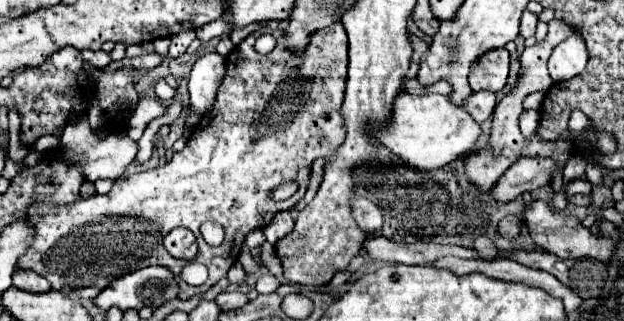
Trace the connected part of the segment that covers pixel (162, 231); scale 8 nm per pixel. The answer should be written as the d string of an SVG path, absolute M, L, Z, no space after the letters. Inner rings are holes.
M340 23L318 31L304 55L290 55L284 49L284 31L282 29L266 29L266 33L276 37L276 47L272 53L262 55L254 49L254 41L264 35L264 27L252 35L248 35L234 51L228 55L228 71L220 85L220 97L216 95L216 103L212 111L202 117L198 127L188 137L186 147L180 153L174 153L172 159L164 167L156 167L144 173L130 175L126 179L118 179L108 195L92 195L88 199L76 199L66 205L50 205L42 211L36 221L36 239L28 253L18 261L16 267L38 271L46 277L54 291L74 293L84 299L92 299L108 287L114 279L148 267L162 265L172 271L174 277L180 275L182 267L188 261L174 259L166 253L162 241L174 227L188 227L198 239L198 255L194 261L204 263L208 267L208 281L200 287L186 287L178 293L178 299L190 299L194 295L206 293L216 281L226 277L228 269L236 263L242 243L252 229L266 227L278 211L292 209L306 193L312 161L318 157L330 157L342 145L346 137L344 117L340 113L346 89L346 67L348 67L348 39L346 31ZM298 181L300 191L286 201L272 201L270 191L284 183ZM204 221L220 221L226 229L226 239L220 247L210 247L204 243L198 227Z

